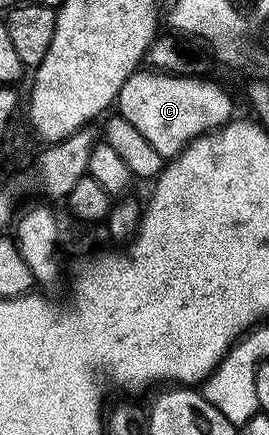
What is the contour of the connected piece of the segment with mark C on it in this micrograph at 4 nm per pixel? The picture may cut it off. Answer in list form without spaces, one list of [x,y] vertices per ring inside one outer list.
[[[150,67],[140,68],[125,79],[119,92],[117,113],[142,133],[164,159],[179,156],[186,145],[221,128],[236,116],[234,99],[217,82],[206,81],[198,75],[178,77],[160,73]]]

